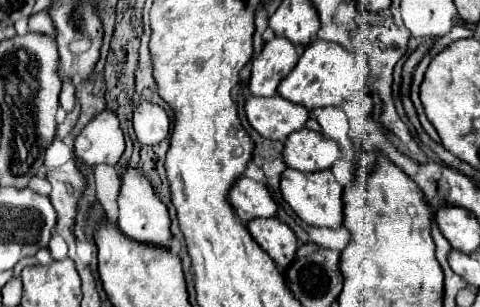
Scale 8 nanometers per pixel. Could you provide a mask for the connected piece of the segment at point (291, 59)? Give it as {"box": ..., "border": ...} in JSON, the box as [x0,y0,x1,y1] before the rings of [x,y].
{"box":[248,36,298,96],"border":[[[274,36],[252,60],[248,88],[254,96],[272,96],[284,76],[298,62],[298,50],[288,38]]]}

